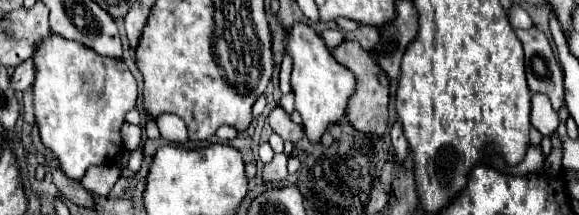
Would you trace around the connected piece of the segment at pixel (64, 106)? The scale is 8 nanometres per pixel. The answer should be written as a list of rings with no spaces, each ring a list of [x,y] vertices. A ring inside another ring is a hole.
[[[51,34],[33,54],[35,82],[33,106],[41,142],[59,160],[61,170],[81,180],[89,166],[111,164],[123,150],[121,126],[125,114],[137,104],[137,84],[123,60],[107,58],[67,38]]]

